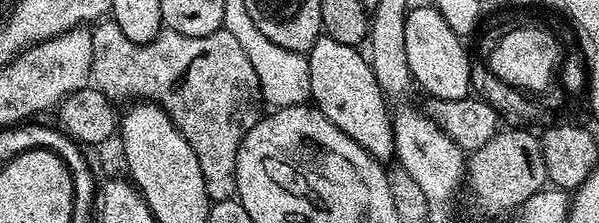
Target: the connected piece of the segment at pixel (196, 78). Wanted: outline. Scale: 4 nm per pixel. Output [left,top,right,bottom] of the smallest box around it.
[90,18,265,201]

